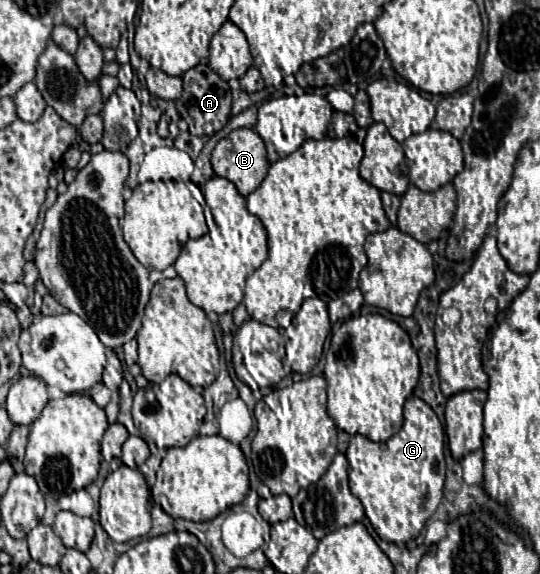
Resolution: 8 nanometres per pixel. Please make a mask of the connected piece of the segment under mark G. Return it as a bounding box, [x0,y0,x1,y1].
[346,397,444,543]

